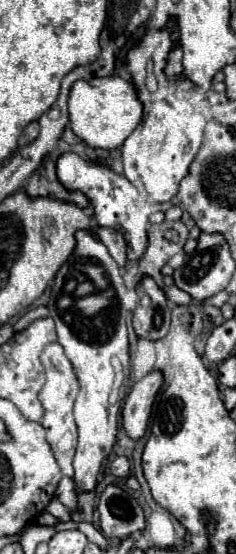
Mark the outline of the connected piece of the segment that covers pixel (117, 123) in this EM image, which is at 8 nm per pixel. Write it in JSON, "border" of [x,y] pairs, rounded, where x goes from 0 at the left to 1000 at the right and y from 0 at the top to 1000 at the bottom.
{"border":[[[504,137],[326,144],[292,166],[292,227],[369,264],[479,271],[504,267],[530,249],[581,231],[597,217],[597,184],[564,152]]]}

